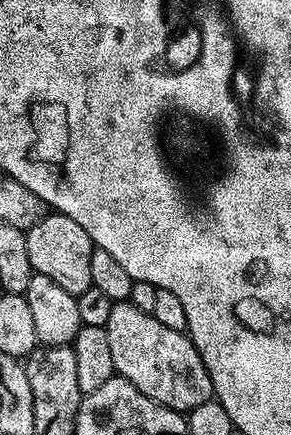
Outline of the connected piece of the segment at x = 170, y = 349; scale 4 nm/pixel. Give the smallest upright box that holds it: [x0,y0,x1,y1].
[104,302,213,414]

